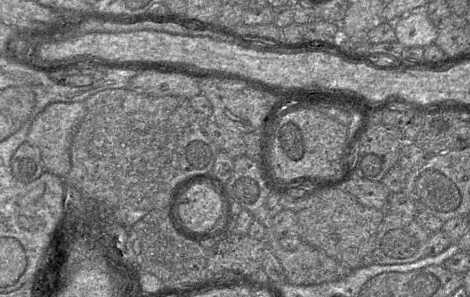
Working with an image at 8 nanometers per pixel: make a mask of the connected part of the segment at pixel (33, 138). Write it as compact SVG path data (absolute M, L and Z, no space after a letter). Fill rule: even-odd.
M55 102L47 105L33 120L26 142L40 152L45 171L65 177L71 169L70 148L73 134L86 114L84 102Z

